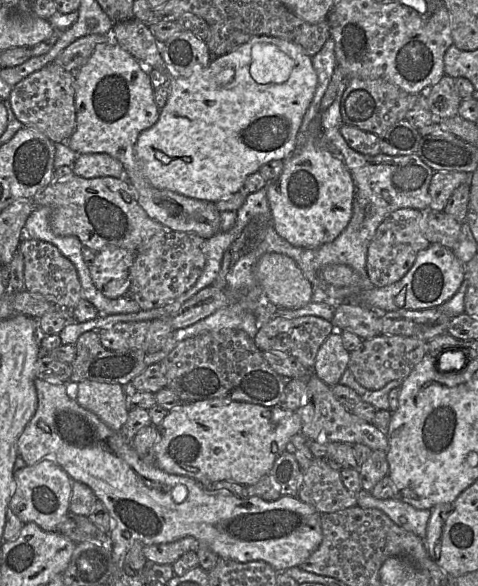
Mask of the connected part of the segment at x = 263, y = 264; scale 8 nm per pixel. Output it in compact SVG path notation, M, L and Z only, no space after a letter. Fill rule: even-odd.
M266 253L257 261L254 273L264 299L278 308L298 309L312 302L315 286L292 258Z

